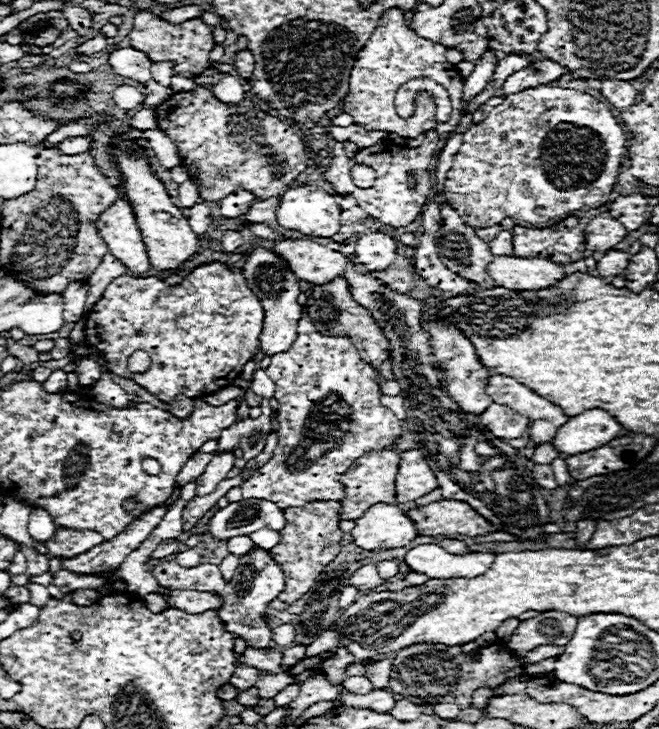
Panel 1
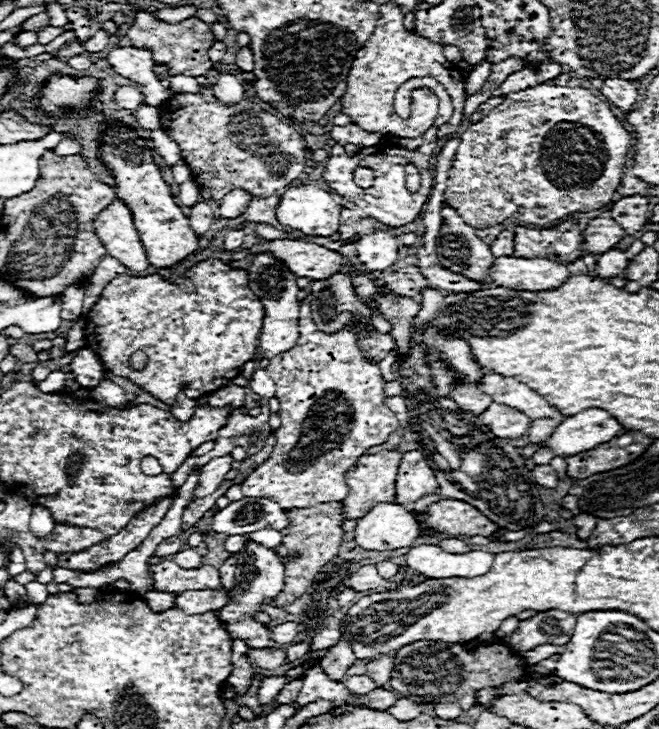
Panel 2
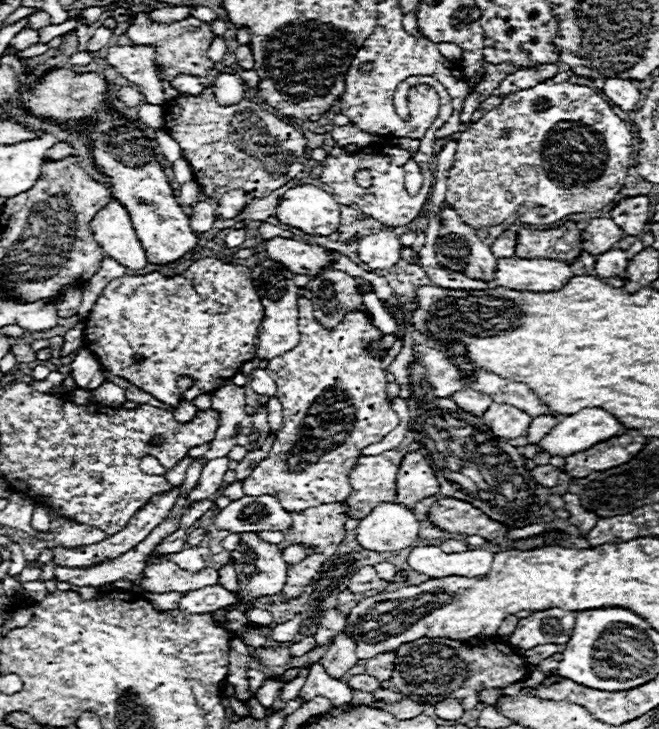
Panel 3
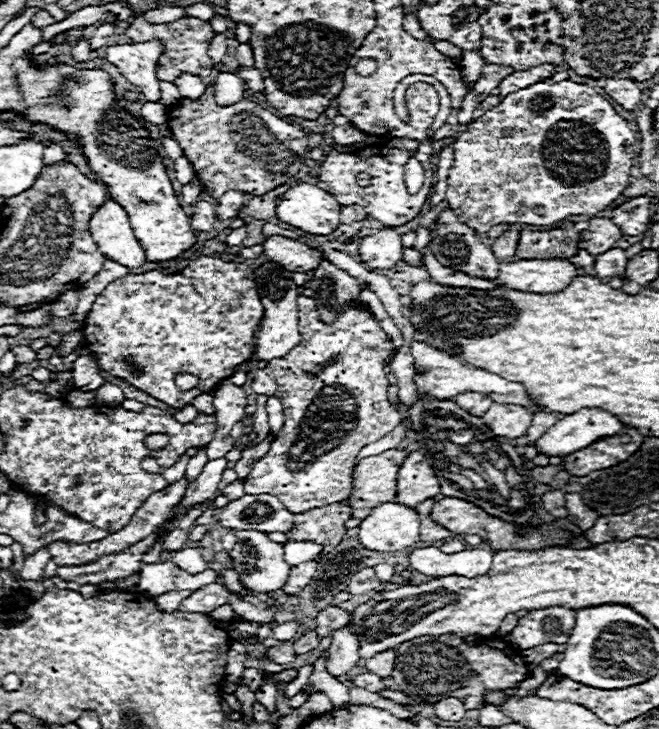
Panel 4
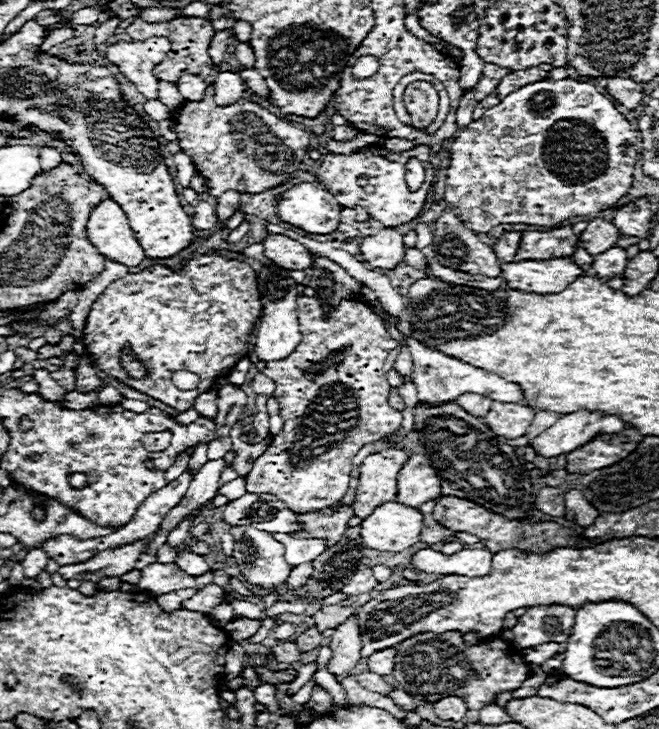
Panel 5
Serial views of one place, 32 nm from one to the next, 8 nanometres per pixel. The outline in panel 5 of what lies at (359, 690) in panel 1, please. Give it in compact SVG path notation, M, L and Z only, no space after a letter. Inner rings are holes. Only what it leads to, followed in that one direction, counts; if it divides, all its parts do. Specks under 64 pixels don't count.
M366 672L366 674L360 674L356 676L358 684L370 692L378 692L378 694L386 694L390 690L394 690L382 676L376 676L374 672Z

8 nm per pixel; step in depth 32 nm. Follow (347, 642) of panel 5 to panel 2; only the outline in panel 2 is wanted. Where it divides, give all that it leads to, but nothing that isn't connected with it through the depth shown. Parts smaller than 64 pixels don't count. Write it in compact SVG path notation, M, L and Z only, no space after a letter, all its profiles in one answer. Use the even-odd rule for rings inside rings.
M340 640L336 646L332 646L326 656L320 660L322 670L328 674L330 680L342 682L344 680L344 672L356 662L356 656L350 648L350 642Z

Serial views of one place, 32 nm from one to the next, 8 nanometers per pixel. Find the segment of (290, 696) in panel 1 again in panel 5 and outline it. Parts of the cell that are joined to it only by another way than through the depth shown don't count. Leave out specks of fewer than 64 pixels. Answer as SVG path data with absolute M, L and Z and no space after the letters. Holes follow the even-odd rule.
M312 662L312 664L306 664L306 666L300 666L300 668L298 668L298 676L290 682L288 694L296 694L296 692L308 682L308 678L312 678L314 672L316 672L316 664L314 664L314 662Z

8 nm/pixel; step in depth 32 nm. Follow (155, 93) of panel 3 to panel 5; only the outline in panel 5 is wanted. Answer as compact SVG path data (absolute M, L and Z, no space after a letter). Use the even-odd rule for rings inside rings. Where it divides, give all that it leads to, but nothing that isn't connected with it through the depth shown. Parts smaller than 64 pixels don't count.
M152 38L144 42L118 42L106 48L106 58L120 68L120 72L138 86L138 90L148 98L158 98L158 78L154 76L154 66L168 52L170 42L164 38Z

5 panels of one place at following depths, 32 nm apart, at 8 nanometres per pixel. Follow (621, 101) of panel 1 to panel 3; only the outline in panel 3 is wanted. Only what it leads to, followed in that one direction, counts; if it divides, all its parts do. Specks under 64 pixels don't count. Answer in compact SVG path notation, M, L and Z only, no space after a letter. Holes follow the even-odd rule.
M606 78L602 92L604 92L604 96L608 96L616 106L620 106L626 112L634 110L634 106L640 100L640 90L634 86L632 80Z

